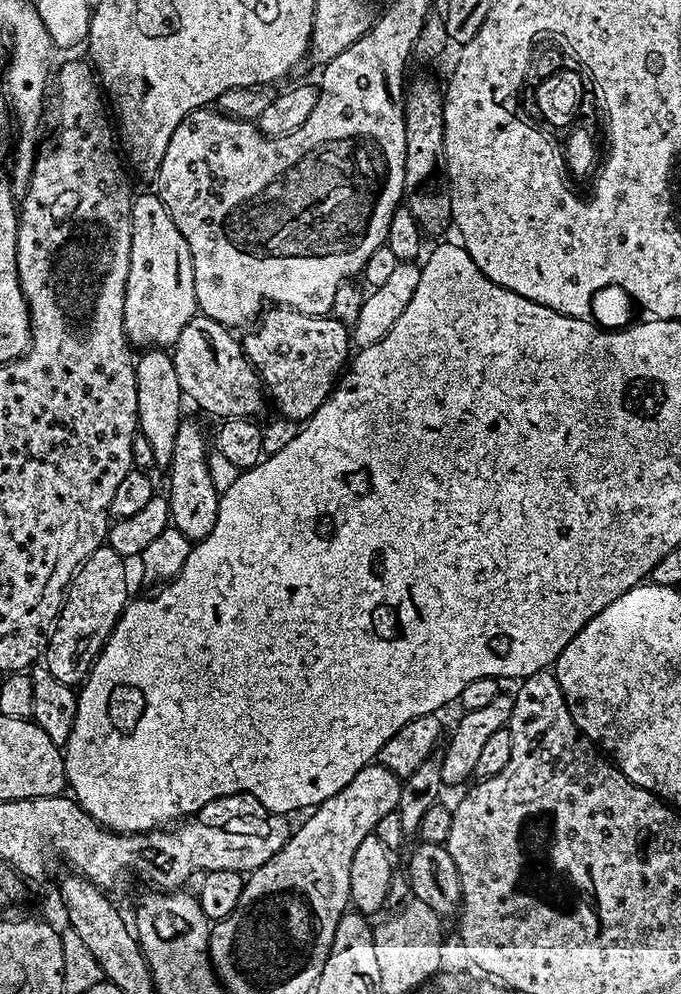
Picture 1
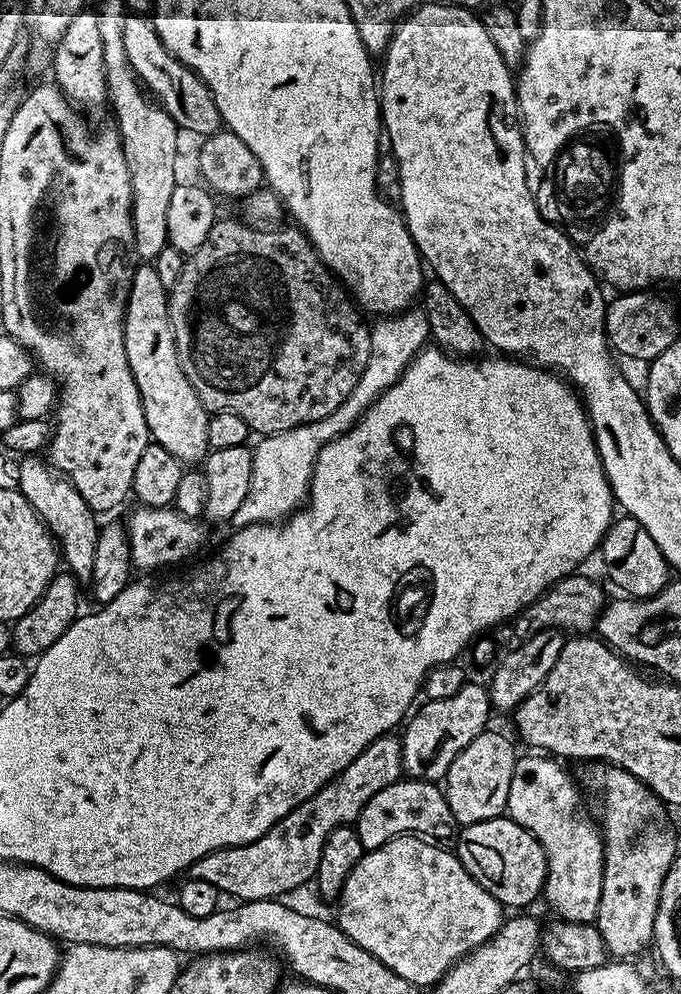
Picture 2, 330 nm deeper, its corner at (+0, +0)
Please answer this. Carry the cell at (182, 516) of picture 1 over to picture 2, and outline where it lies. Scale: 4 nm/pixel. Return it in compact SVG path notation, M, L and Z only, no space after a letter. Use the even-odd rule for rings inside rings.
M144 262L133 271L132 285L128 291L128 303L124 305L124 345L126 358L130 362L130 370L134 374L134 382L138 386L138 394L142 398L142 410L146 414L146 426L151 439L157 444L166 446L174 458L182 462L188 460L203 461L209 451L206 438L209 411L198 398L194 386L190 386L190 378L182 370L182 362L178 362L178 350L174 342L174 334L168 317L168 294L164 289L158 270L151 263Z

